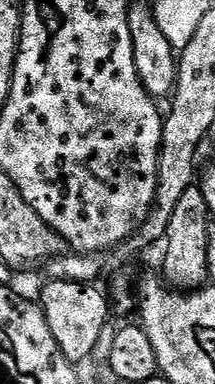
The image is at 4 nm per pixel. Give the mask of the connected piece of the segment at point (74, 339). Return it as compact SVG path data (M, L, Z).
M50 280L42 288L40 297L42 312L48 318L52 336L56 338L59 351L68 359L81 362L86 360L98 348L102 335L106 332L106 319L112 313L112 304L104 293L93 283Z

